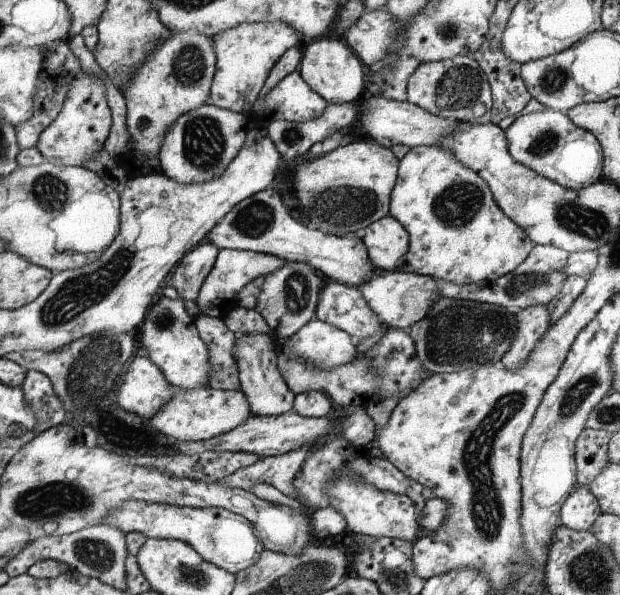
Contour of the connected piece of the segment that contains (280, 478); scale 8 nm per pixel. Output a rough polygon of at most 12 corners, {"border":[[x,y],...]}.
{"border":[[313,449],[265,457],[217,480],[253,492],[271,484],[297,499],[295,478]]}

